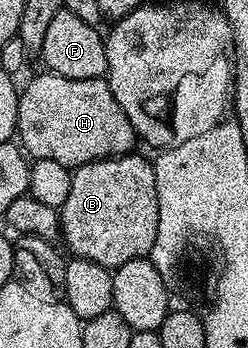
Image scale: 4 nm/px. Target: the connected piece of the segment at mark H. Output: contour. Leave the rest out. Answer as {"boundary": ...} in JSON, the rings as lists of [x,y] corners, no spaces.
{"boundary":[[[43,73],[30,79],[28,87],[19,91],[16,134],[19,145],[33,159],[58,160],[58,164],[75,168],[103,158],[118,158],[137,145],[134,128],[104,78],[70,80]]]}

